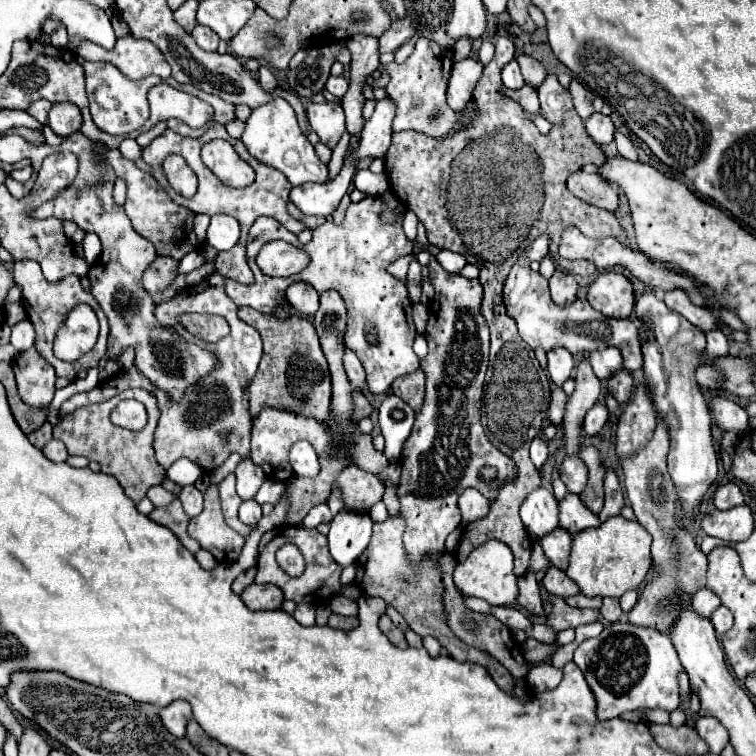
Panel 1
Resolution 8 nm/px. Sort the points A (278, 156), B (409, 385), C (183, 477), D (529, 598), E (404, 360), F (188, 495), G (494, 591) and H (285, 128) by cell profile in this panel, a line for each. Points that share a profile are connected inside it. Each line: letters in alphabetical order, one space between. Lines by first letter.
A H
B
C
D
E
F
G

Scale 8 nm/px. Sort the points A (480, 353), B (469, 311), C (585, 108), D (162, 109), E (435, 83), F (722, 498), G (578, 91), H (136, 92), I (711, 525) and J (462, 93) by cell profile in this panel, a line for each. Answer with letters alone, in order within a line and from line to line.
A B
C G
D
E
F
H
I
J

